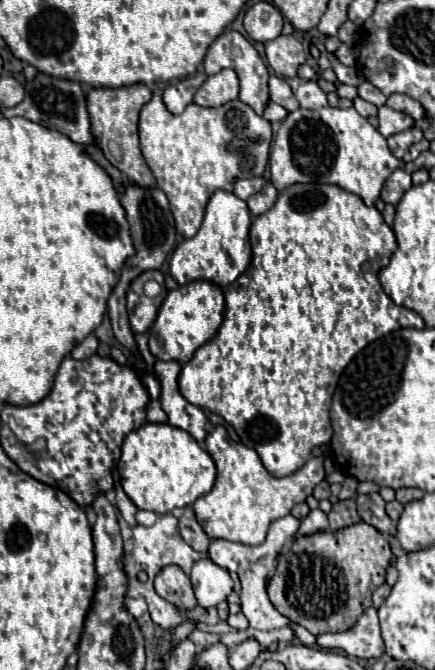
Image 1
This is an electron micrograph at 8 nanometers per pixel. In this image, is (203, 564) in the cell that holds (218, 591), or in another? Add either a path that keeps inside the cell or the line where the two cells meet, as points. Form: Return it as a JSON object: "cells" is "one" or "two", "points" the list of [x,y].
{"cells":"one","points":[[213,578]]}

